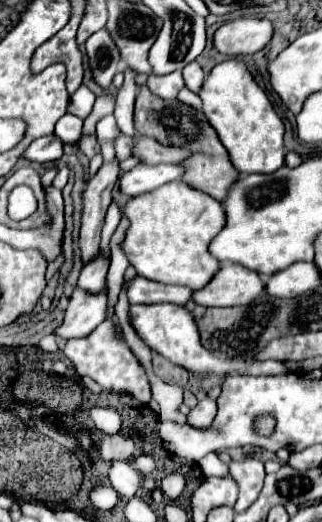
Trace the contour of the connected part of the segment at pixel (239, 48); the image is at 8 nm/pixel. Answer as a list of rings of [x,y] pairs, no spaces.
[[[240,18],[222,24],[214,34],[214,46],[228,56],[248,56],[264,50],[274,34],[270,20]]]

